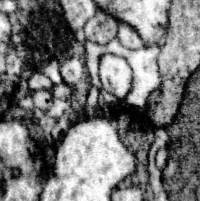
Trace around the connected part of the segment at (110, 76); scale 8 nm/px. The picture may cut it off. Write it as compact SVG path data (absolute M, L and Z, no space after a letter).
M104 54L100 60L102 90L124 100L132 88L132 70L128 62L114 54Z

